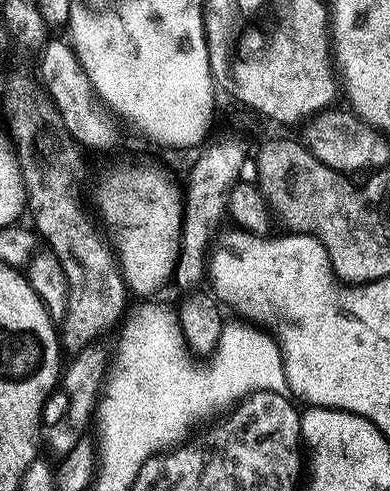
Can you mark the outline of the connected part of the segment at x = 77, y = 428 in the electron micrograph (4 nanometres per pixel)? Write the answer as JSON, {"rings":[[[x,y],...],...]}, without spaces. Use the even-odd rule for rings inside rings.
{"rings":[[[92,346],[74,353],[71,365],[61,372],[61,386],[56,387],[43,407],[41,440],[55,458],[69,454],[77,442],[88,435],[93,424],[93,413],[98,396],[109,367],[108,353],[103,353],[99,346]]]}

